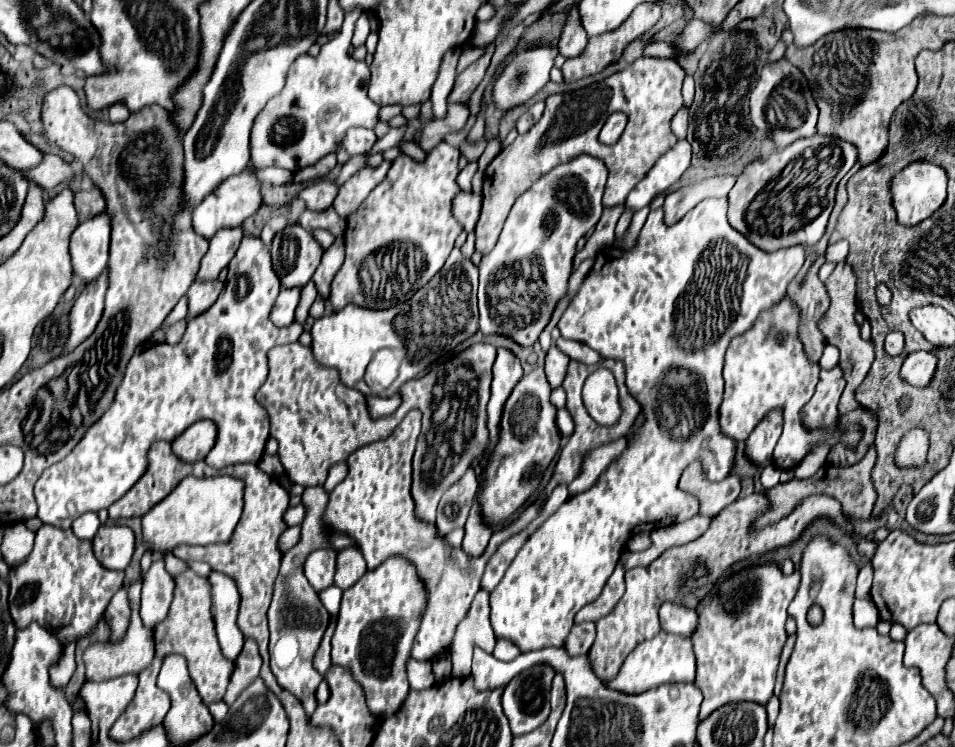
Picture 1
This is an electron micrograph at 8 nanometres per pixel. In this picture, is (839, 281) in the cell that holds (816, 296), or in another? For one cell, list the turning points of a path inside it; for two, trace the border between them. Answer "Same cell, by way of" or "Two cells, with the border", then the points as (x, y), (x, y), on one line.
Two cells, with the border (825, 283), (831, 302), (828, 311), (819, 321), (819, 329), (825, 336), (827, 343)

